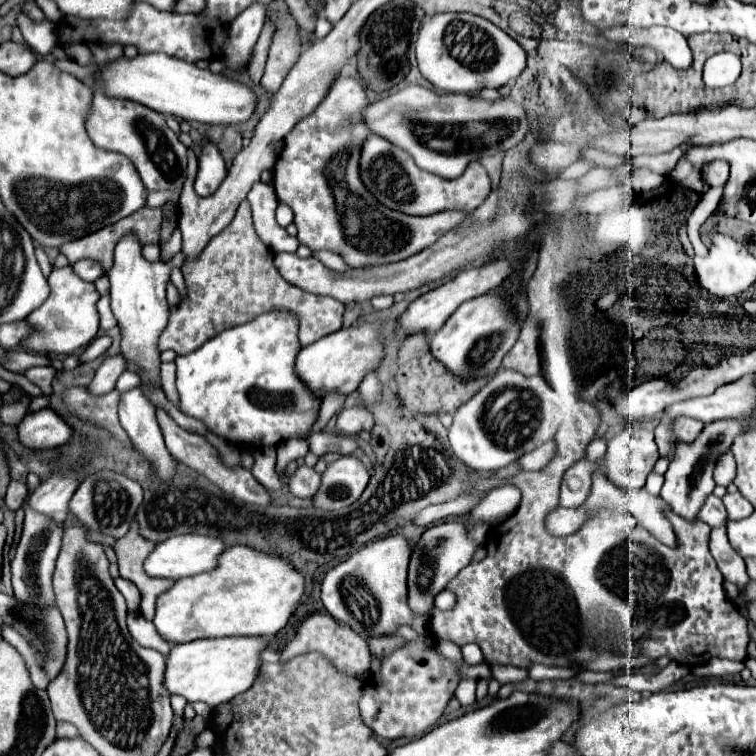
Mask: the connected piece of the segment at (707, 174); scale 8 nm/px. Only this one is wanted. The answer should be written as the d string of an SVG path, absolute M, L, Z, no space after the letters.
M713 161L709 165L705 165L703 169L703 179L707 181L707 185L717 187L717 185L725 185L729 179L729 165L725 161Z

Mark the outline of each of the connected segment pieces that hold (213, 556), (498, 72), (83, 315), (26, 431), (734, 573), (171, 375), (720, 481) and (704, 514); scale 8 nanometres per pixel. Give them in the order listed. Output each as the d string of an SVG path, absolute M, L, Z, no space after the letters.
M177 535L171 537L163 543L159 543L155 547L155 551L147 557L145 563L145 571L147 575L155 575L155 577L167 577L167 579L181 579L181 577L191 577L191 575L199 575L205 571L211 571L217 567L217 559L219 555L227 549L225 541L221 537L213 537L213 535Z
M439 13L433 17L427 17L419 29L417 39L417 61L421 75L439 91L445 93L473 93L481 91L485 87L499 89L511 81L515 81L521 71L525 69L525 51L523 47L511 39L505 31L501 31L491 21L473 15L473 13Z
M71 265L63 269L53 269L49 275L49 287L49 299L27 317L27 323L31 325L31 335L21 341L21 347L33 353L77 353L83 349L83 345L89 345L99 333L99 315L95 303L100 295L95 291L93 283L79 279L71 271Z
M49 407L27 413L17 429L19 441L29 449L55 449L65 445L73 435L73 427Z
M715 529L711 531L711 555L715 557L723 577L731 583L737 583L739 589L743 589L743 585L749 581L747 569L745 569L745 561L739 559L739 555L735 555L731 551L731 545L727 543L727 535L725 533L717 533Z
M165 362L160 366L161 385L166 398L174 406L179 407L179 395L176 390L176 365L175 362Z
M731 451L717 457L713 478L716 485L723 487L727 487L735 479L735 459Z
M709 495L703 503L703 507L699 509L699 519L709 523L709 527L721 527L727 521L727 511L723 507L723 501L715 495Z

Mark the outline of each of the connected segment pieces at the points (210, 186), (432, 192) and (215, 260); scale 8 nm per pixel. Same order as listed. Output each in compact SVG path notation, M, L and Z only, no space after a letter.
M207 141L201 149L199 169L197 169L197 177L195 177L197 195L199 197L213 195L225 177L227 177L227 167L225 167L223 155L213 141Z
M369 135L361 151L361 179L365 187L389 209L407 215L433 215L445 209L471 213L491 191L491 179L479 161L471 161L467 171L457 179L443 179L439 175L419 169L413 157L401 147L389 143L379 135Z
M241 201L233 221L215 235L203 249L203 255L195 263L187 263L183 277L187 283L187 299L179 307L171 309L169 325L159 337L159 349L173 349L177 355L187 355L211 337L225 331L225 325L237 327L269 309L291 309L299 315L299 341L303 345L315 343L317 339L335 333L343 327L345 305L333 297L321 297L307 293L287 283L279 271L275 273L273 253L255 233L249 201Z

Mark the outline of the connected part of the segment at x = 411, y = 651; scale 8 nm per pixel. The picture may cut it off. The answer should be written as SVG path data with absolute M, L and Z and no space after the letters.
M419 639L419 641L407 641L403 647L391 651L389 655L383 657L381 661L381 669L365 679L363 685L363 697L359 701L359 709L361 709L361 719L363 723L379 737L383 739L399 739L399 737L421 737L423 733L427 733L437 719L443 715L447 703L451 701L457 685L459 685L461 677L459 677L459 667L445 659L439 649L435 645L429 645L427 641Z

